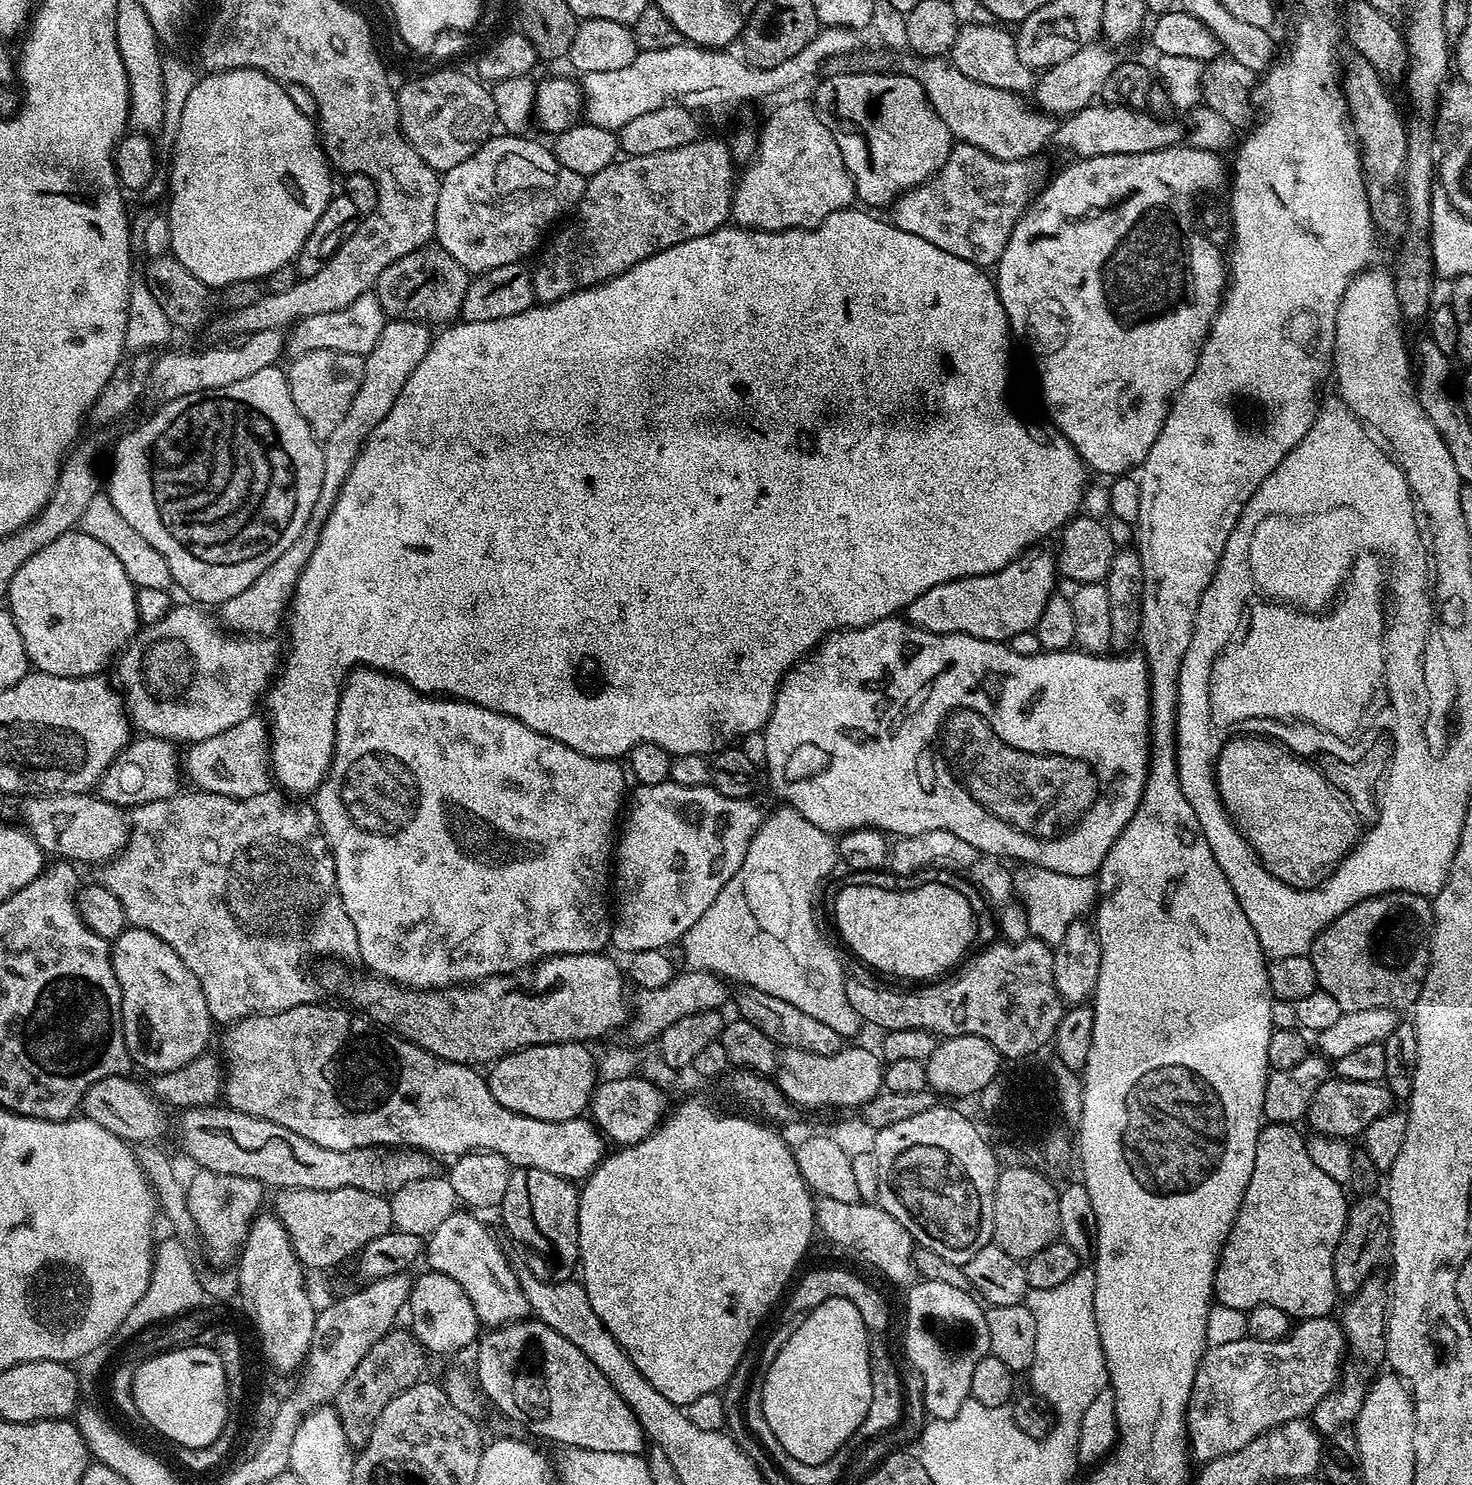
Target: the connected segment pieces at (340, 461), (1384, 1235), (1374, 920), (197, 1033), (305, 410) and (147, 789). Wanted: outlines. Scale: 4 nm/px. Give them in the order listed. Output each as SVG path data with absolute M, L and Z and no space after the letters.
M322 447L322 490L318 490L318 502L314 502L314 510L298 538L290 542L290 546L280 557L274 558L258 578L242 594L234 594L226 603L219 605L219 619L225 629L236 634L255 634L261 638L271 637L271 632L281 631L282 621L286 616L293 592L296 591L296 579L302 574L306 562L310 562L310 554L314 554L314 546L318 546L318 538L322 526L330 514L330 510L338 502L338 494L346 482L347 475L354 468L354 462L360 452L327 452Z
M1373 1194L1362 1196L1351 1201L1348 1217L1342 1230L1342 1238L1334 1250L1334 1278L1336 1290L1341 1297L1349 1298L1355 1295L1366 1280L1377 1271L1380 1258L1389 1251L1390 1237L1394 1228L1390 1222L1388 1201L1383 1195Z
M1386 892L1350 906L1317 934L1310 953L1319 991L1331 994L1344 1012L1411 1009L1420 996L1431 954L1432 905L1429 897L1409 892Z
M125 927L116 940L111 941L112 969L120 987L120 1009L124 1023L124 1041L133 1065L142 1067L148 1074L173 1071L190 1061L201 1057L209 1038L214 1021L206 1006L205 994L194 972L178 957L172 947L162 942L150 930Z
M314 350L295 357L291 363L292 365L287 365L286 375L290 386L290 398L294 398L298 414L306 418L310 430L317 438L334 434L338 422L346 418L346 410L350 410L354 394L358 394L358 386L362 382L364 357L338 350Z
M144 736L141 740L133 739L106 766L98 785L100 799L116 805L121 810L131 810L146 802L158 802L181 791L182 756L168 740L160 736Z

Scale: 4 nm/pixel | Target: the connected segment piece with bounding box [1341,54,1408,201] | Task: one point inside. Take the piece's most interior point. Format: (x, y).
(1378, 129)

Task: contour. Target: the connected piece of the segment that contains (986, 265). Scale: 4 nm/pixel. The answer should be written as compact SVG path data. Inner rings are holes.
M957 143L943 166L928 181L908 189L892 201L890 222L898 230L906 230L910 234L918 234L918 238L926 238L926 242L938 246L938 250L946 250L946 254L954 254L982 269L991 269L1000 263L1014 226L1031 205L1038 189L1045 183L1044 168L1038 161L1040 160L1036 158L1003 160L994 158L989 152L973 144Z

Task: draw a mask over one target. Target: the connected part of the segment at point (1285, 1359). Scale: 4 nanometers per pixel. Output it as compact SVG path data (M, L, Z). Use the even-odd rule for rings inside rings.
M1331 1315L1319 1316L1318 1318L1310 1318L1309 1320L1300 1320L1299 1323L1289 1331L1288 1335L1283 1336L1281 1340L1274 1342L1262 1342L1261 1340L1254 1340L1245 1338L1236 1342L1229 1342L1222 1346L1212 1346L1205 1351L1204 1357L1200 1360L1200 1365L1196 1371L1194 1378L1194 1386L1192 1393L1188 1399L1188 1447L1190 1449L1190 1456L1193 1461L1207 1462L1214 1458L1222 1458L1226 1454L1230 1454L1234 1450L1242 1450L1242 1446L1246 1446L1250 1442L1254 1442L1256 1436L1261 1436L1264 1432L1269 1432L1274 1426L1278 1426L1287 1420L1299 1420L1307 1417L1312 1412L1316 1403L1323 1398L1324 1395L1330 1394L1332 1388L1336 1387L1337 1381L1342 1375L1342 1365L1344 1356L1346 1358L1346 1343L1345 1334L1341 1325L1337 1323Z

